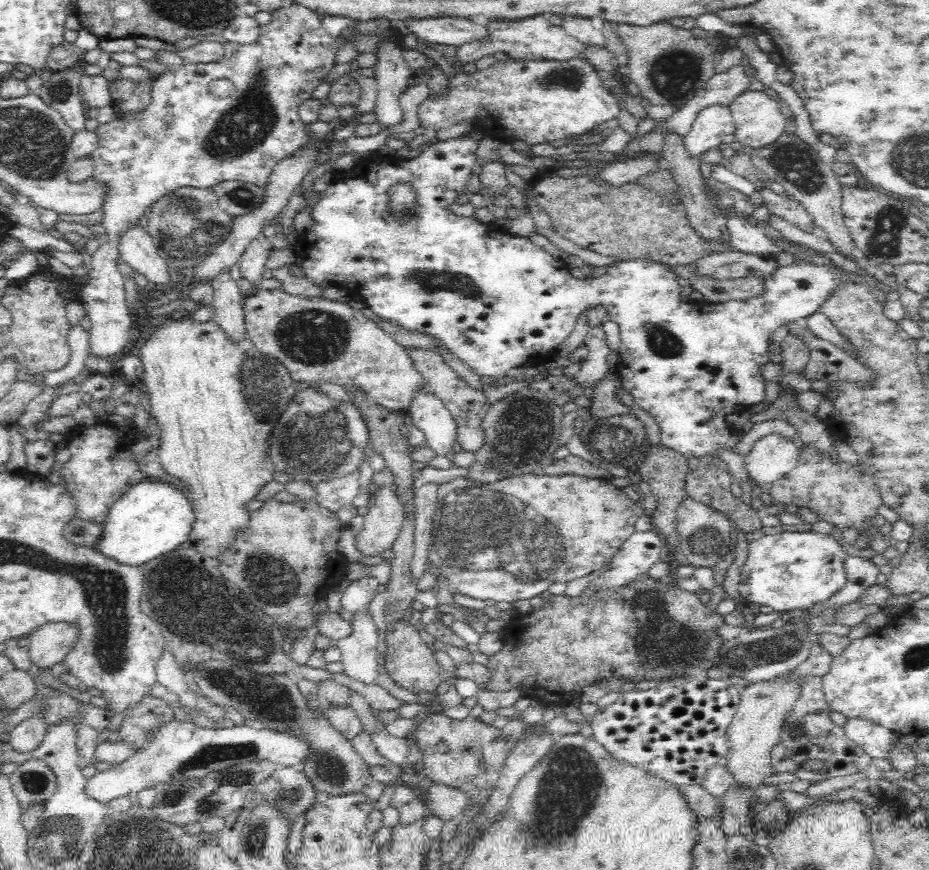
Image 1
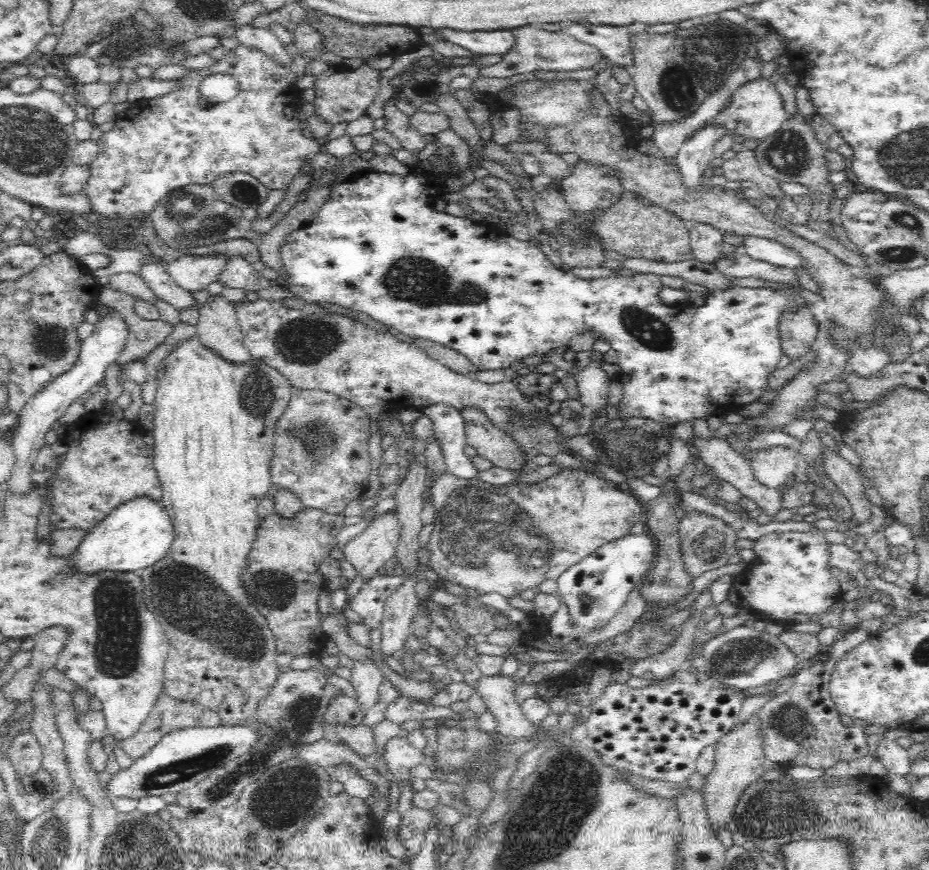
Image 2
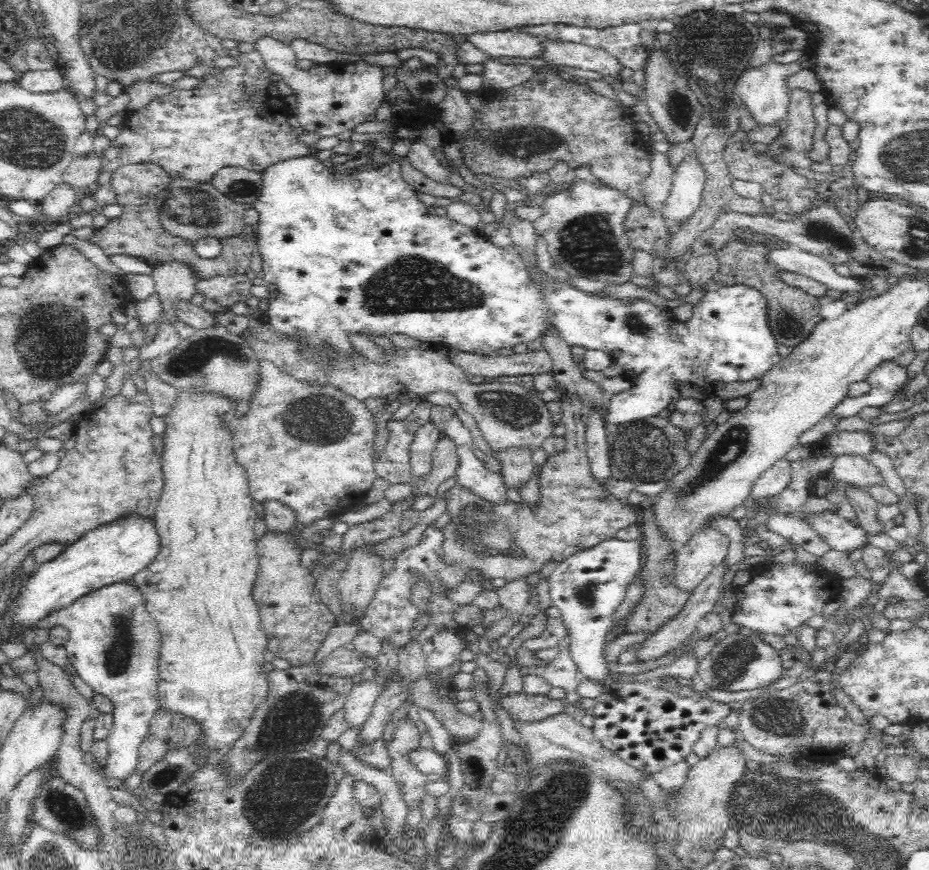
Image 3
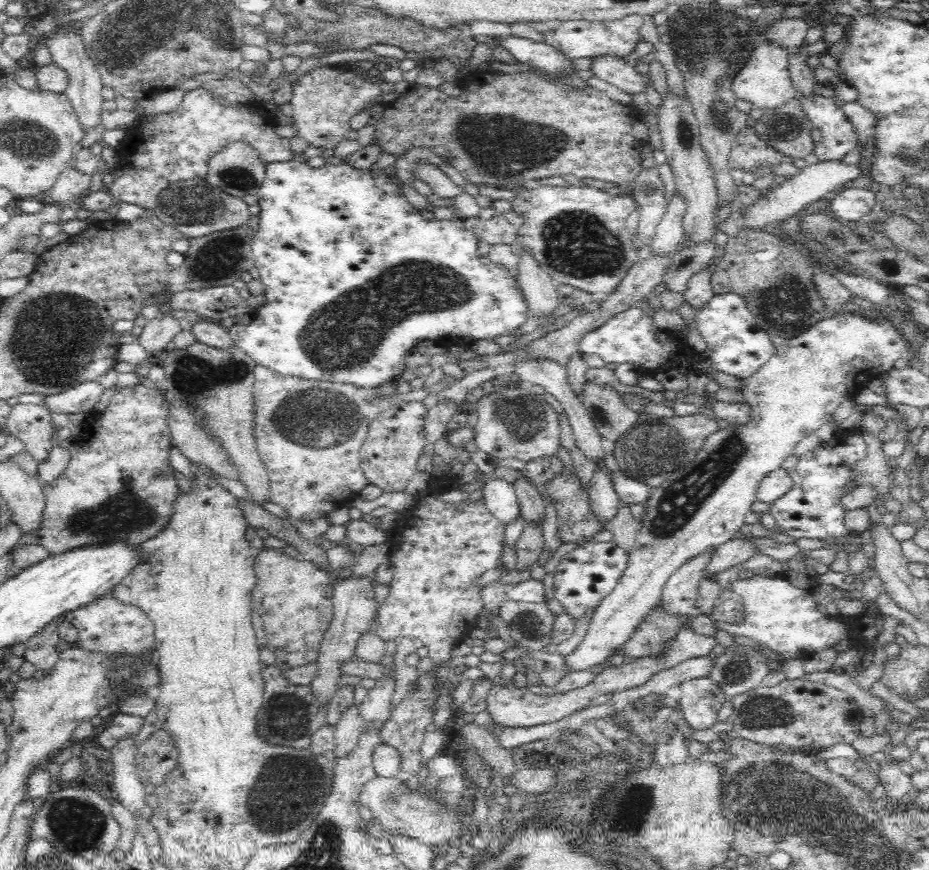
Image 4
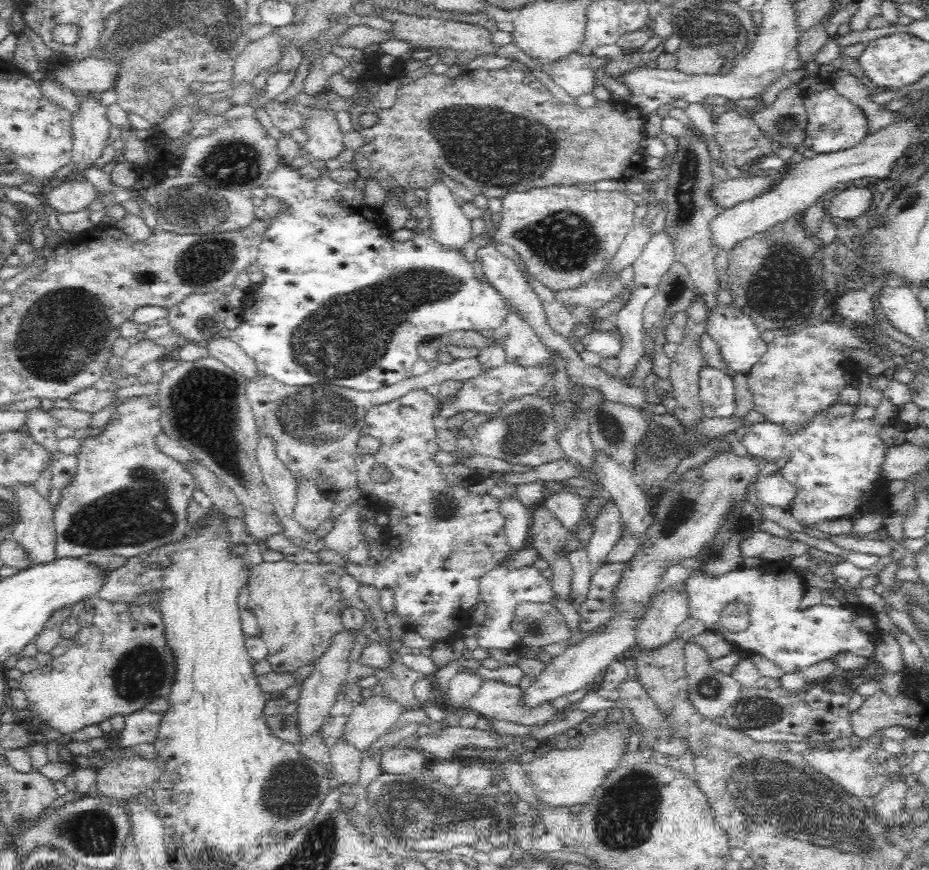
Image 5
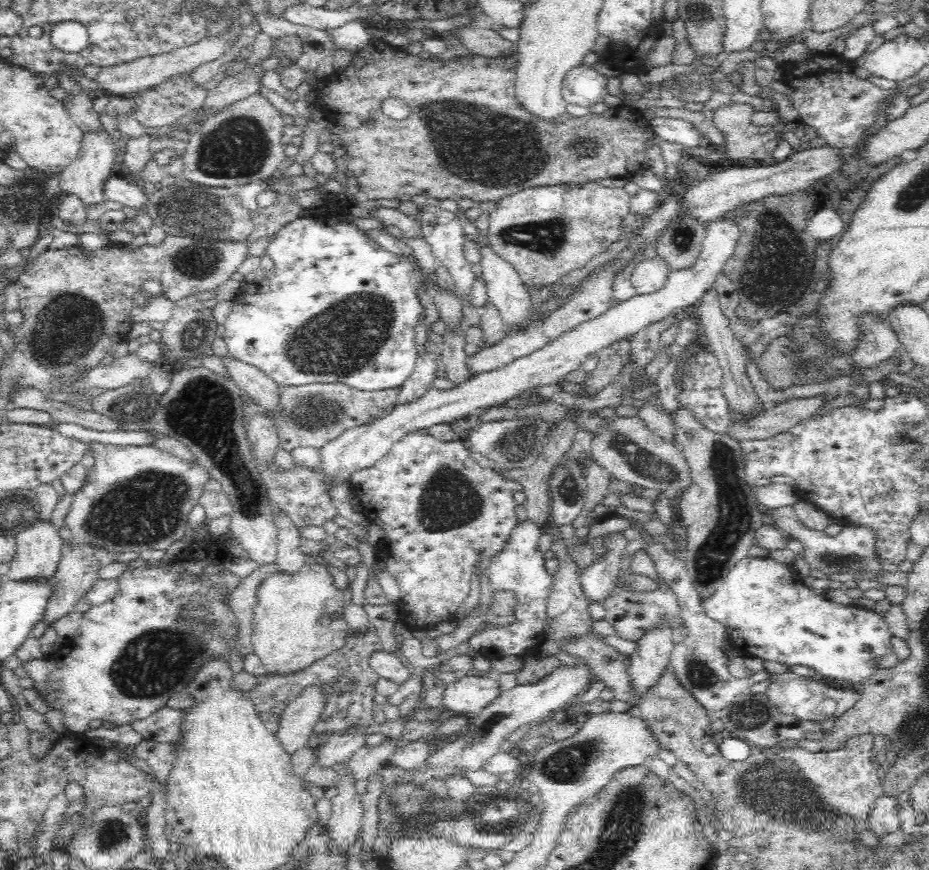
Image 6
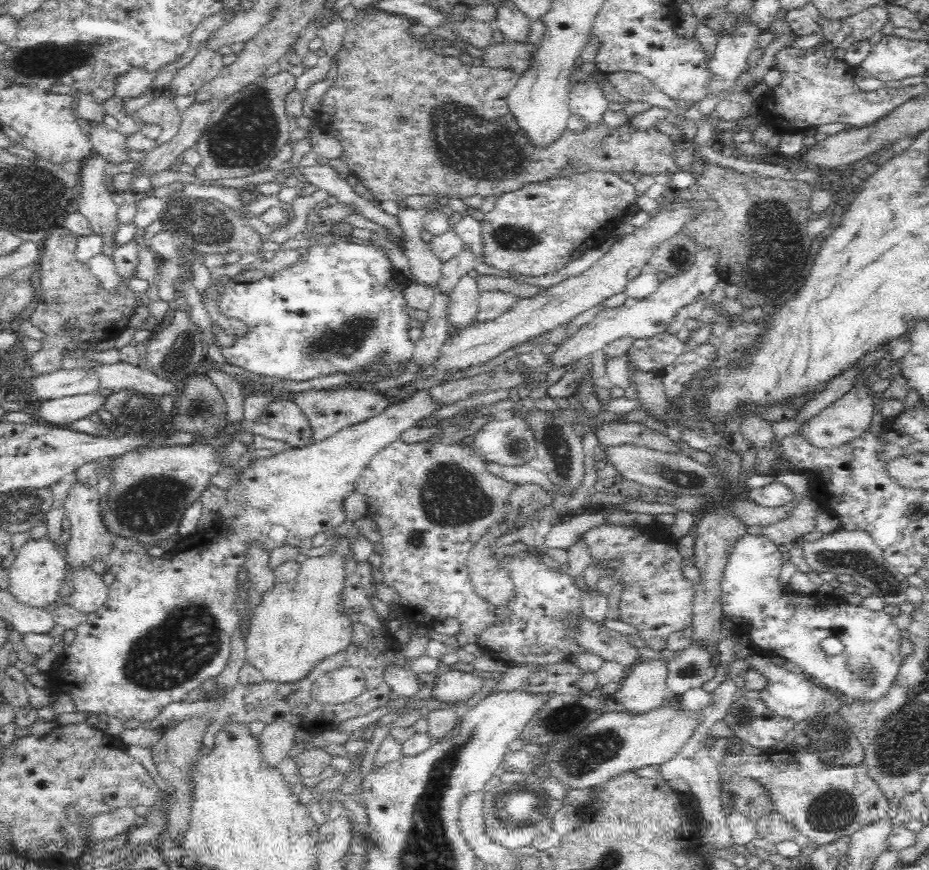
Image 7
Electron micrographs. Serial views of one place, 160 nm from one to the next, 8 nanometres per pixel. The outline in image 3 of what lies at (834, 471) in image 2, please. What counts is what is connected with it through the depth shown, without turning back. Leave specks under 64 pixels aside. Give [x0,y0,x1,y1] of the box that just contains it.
[845,486,888,536]

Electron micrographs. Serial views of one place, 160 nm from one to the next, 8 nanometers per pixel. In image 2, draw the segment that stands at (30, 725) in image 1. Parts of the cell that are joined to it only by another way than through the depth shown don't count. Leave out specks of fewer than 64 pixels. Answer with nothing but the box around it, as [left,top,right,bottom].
[7,729,43,785]

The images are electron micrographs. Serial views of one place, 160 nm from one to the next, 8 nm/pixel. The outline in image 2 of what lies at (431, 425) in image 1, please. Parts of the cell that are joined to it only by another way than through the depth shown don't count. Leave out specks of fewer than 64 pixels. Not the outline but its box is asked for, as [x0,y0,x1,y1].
[420,404,480,480]

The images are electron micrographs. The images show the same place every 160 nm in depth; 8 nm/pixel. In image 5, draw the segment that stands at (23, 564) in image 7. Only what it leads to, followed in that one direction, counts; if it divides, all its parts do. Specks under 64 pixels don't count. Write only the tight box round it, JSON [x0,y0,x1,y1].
[9,486,57,569]

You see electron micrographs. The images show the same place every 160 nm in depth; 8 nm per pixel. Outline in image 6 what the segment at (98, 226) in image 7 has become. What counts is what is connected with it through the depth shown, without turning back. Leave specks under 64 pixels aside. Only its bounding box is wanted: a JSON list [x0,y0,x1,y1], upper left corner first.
[61,130,118,208]

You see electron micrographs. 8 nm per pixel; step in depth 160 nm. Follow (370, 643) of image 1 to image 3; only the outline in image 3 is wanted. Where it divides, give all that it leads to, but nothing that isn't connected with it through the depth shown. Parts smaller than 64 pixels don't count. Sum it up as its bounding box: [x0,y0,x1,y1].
[341,680,380,730]

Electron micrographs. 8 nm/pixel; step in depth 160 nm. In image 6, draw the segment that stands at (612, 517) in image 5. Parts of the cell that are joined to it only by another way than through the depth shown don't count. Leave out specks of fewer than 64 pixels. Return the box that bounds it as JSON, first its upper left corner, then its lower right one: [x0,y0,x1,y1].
[579,532,628,605]

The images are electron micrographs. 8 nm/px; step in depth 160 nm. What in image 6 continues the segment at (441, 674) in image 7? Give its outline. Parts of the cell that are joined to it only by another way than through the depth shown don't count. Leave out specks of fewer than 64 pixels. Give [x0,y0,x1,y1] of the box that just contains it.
[440,675,500,714]

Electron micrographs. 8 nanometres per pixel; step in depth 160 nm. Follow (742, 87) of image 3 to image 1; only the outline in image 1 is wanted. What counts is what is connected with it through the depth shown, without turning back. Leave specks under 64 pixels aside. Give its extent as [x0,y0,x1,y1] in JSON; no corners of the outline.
[729,90,786,149]

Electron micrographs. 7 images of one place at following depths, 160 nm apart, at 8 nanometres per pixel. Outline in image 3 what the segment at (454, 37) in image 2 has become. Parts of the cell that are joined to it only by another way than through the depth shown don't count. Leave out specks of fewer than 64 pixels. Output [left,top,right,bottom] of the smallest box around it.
[466,30,546,60]

